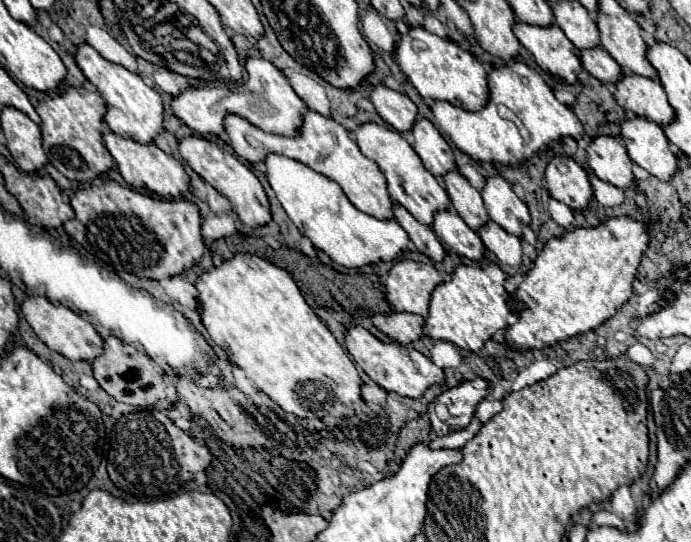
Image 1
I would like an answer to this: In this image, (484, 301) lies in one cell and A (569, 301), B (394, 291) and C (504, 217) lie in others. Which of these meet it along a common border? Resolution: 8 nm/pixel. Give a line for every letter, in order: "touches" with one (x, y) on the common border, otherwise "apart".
A: touches (520, 313)
B: touches (430, 296)
C: apart

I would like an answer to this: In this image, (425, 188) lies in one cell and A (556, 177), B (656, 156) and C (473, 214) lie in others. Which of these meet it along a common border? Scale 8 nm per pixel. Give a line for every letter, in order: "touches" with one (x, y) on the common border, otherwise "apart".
A: apart
B: apart
C: touches (446, 193)

